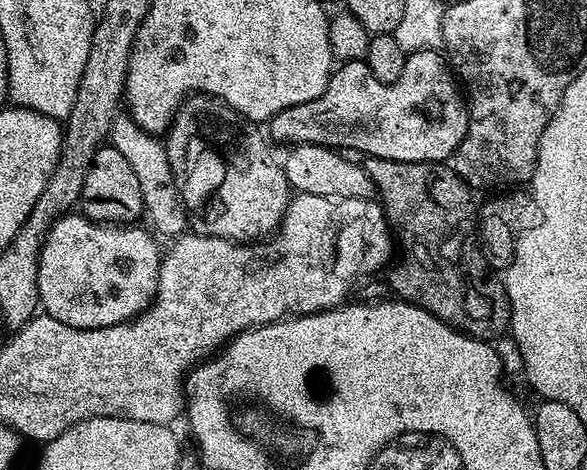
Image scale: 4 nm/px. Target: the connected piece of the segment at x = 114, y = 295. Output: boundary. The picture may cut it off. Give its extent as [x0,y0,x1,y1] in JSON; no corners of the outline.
[38,213,162,329]

